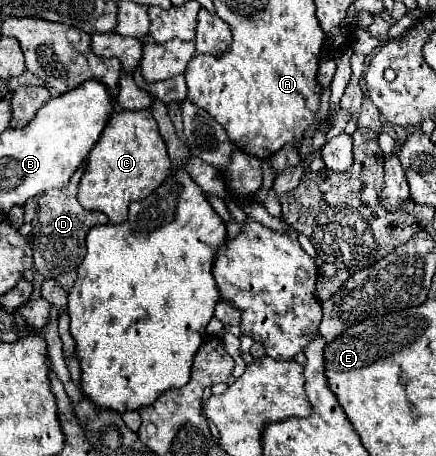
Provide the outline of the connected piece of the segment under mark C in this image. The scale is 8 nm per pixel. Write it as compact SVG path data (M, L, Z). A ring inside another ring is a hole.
M115 110L105 130L101 132L101 138L97 140L97 144L89 154L87 168L79 186L79 202L87 210L103 212L113 224L121 224L127 218L129 204L137 200L135 196L149 196L157 186L161 186L161 182L169 178L169 174L171 174L171 162L153 114L149 110Z

